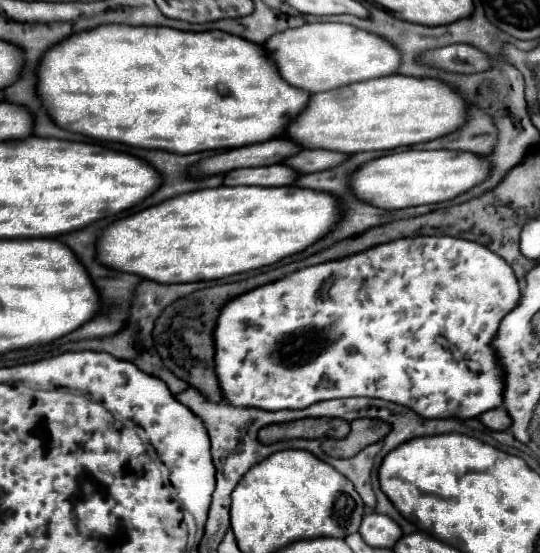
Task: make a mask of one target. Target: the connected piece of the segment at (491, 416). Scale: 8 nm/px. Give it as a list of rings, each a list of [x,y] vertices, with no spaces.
[[[502,406],[502,408],[494,408],[494,410],[484,412],[484,414],[480,416],[480,420],[482,420],[490,430],[498,430],[498,432],[508,430],[510,424],[512,424],[512,418],[508,416],[508,412],[506,412],[504,406]]]

